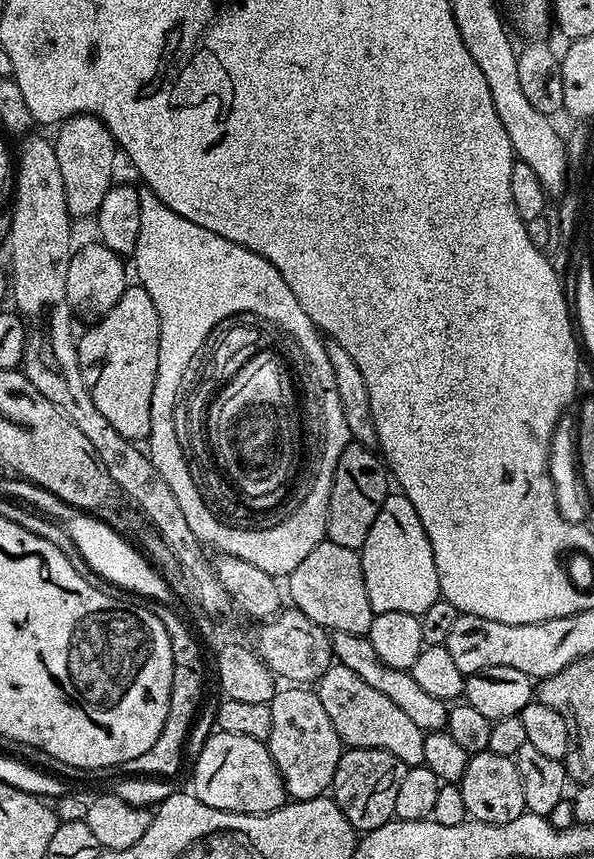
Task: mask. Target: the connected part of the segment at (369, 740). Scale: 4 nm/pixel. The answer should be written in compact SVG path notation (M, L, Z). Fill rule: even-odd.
M333 662L322 674L314 691L318 698L322 698L322 707L325 708L330 722L334 722L334 730L338 730L341 741L348 748L373 748L374 750L386 750L394 754L404 764L420 766L424 762L424 738L426 733L386 694L374 690L374 686L362 682L354 670L346 670L338 662Z

